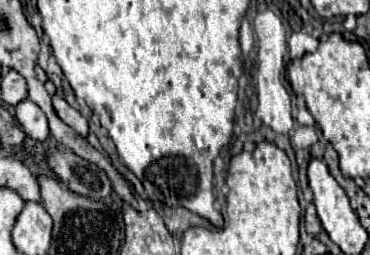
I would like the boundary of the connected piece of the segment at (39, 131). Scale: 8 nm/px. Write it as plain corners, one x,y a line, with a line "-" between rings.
26,99
26,101
22,101
22,103
16,105
16,119
18,119
22,131
30,139
34,139
34,141
46,141
50,137
46,115
30,99

